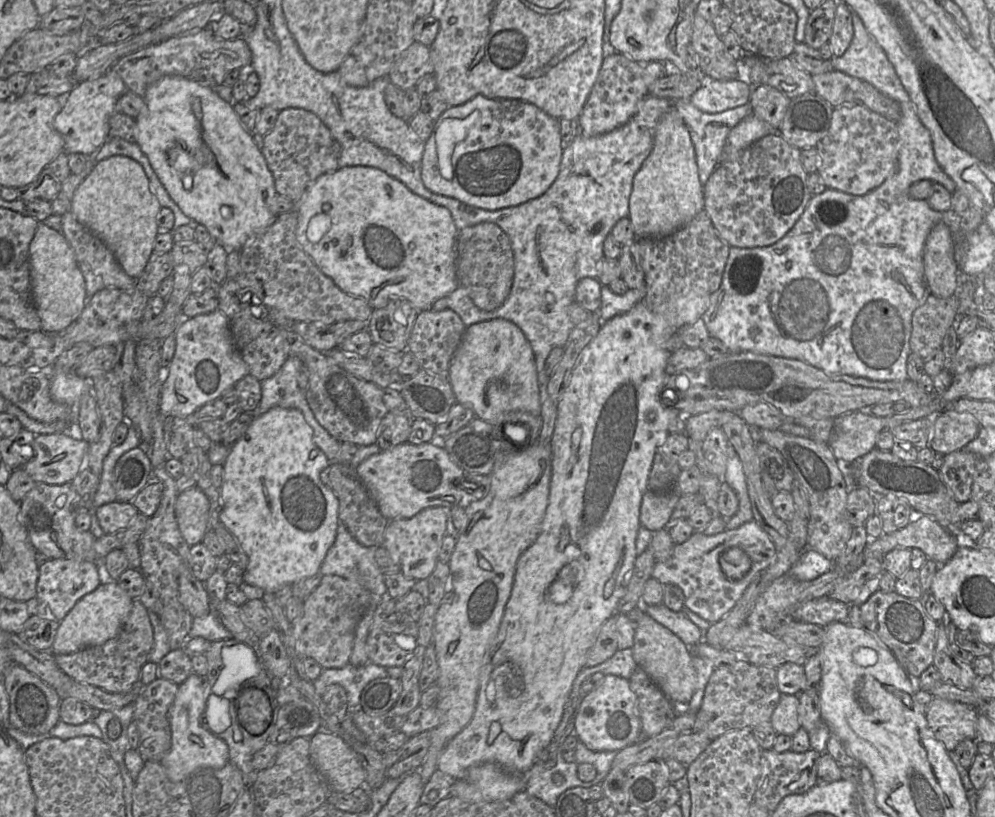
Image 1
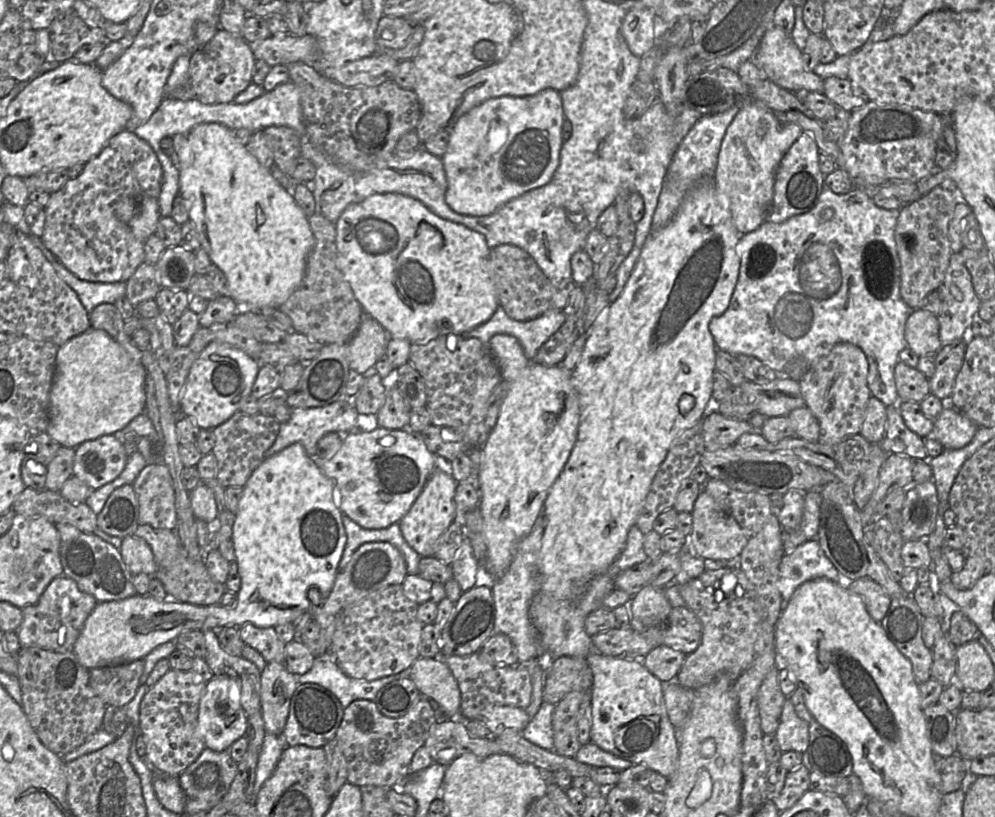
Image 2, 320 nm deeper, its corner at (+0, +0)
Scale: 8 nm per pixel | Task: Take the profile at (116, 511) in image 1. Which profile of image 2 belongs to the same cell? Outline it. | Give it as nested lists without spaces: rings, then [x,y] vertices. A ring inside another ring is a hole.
[[[139,524],[134,534],[151,547],[156,562],[155,576],[162,582],[170,599],[200,606],[220,604],[227,590],[226,585],[210,576],[204,560],[189,558],[175,530],[156,529],[150,525]]]

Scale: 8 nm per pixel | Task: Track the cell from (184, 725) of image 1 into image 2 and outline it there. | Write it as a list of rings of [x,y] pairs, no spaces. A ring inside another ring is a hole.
[[[213,675],[206,682],[205,691],[199,702],[196,736],[203,740],[205,747],[214,751],[228,750],[230,745],[247,732],[248,716],[241,705],[241,682],[226,675]]]

